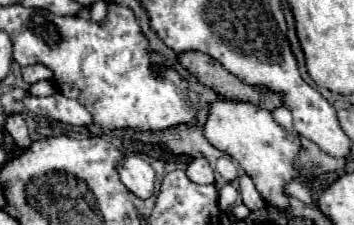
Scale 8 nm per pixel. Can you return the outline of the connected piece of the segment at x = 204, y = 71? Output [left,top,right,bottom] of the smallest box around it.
[180,52,284,110]

